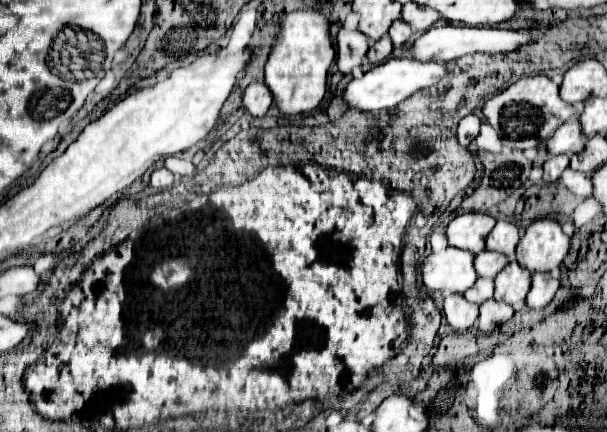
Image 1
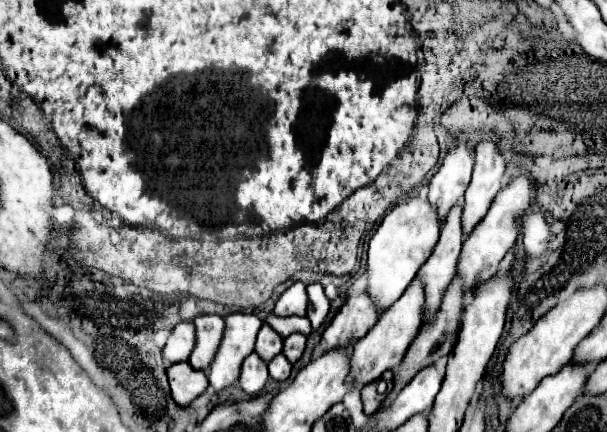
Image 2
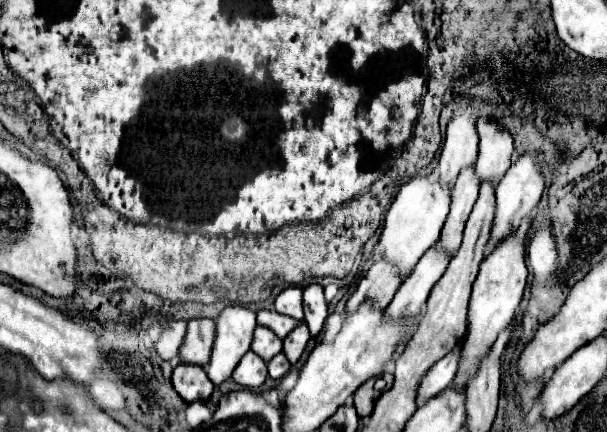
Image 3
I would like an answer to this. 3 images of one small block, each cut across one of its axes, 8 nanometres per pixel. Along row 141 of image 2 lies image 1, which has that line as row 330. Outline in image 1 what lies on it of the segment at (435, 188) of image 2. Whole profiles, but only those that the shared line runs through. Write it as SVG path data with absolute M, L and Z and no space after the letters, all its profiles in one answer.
M450 294L444 298L444 316L456 332L464 332L476 324L478 304L468 302L462 294Z

